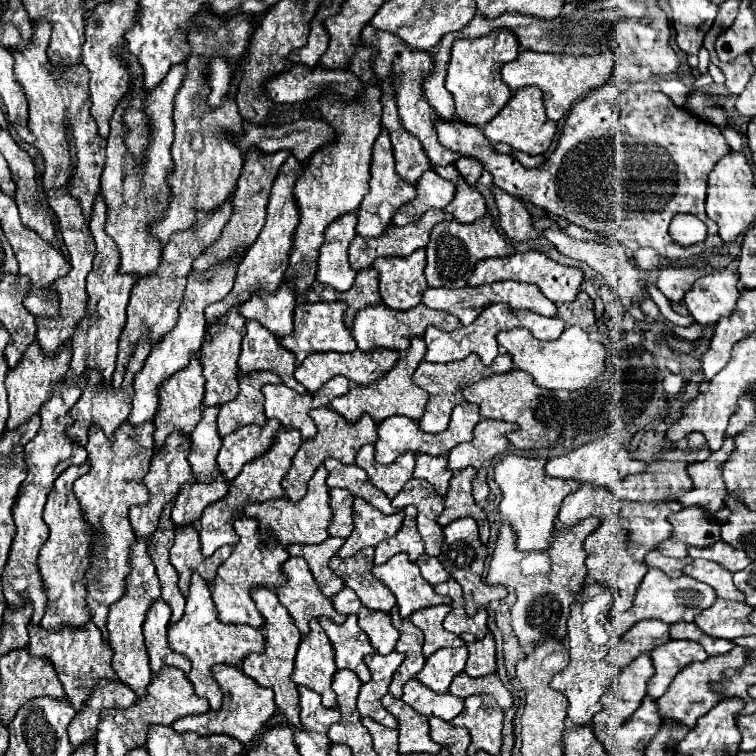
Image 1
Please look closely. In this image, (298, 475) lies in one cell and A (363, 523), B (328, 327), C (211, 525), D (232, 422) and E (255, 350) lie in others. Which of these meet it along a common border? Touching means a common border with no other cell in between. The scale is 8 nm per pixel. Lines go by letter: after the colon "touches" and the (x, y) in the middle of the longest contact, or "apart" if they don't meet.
A: apart
B: apart
C: touches (289, 469)
D: apart
E: apart

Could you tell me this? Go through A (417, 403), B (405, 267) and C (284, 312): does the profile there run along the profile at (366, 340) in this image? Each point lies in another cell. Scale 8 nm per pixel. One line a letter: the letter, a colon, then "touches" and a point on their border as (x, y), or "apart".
A: touches (411, 343)
B: touches (399, 310)
C: apart

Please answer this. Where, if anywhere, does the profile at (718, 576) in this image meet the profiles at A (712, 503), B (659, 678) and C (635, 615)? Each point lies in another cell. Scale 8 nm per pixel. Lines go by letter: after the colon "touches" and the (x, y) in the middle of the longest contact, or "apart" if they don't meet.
A: apart
B: apart
C: touches (703, 582)

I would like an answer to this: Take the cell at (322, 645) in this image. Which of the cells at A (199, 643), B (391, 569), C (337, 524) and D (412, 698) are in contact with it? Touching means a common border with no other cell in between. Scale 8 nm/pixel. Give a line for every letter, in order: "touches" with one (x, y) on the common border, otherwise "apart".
A: apart
B: apart
C: apart
D: apart

